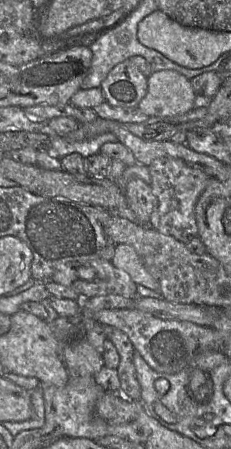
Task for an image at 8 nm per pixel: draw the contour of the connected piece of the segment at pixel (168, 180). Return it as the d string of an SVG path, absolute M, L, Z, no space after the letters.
M161 157L154 160L148 166L148 170L151 176L150 187L157 198L157 207L151 214L148 226L187 244L198 236L195 206L212 177L181 159L171 157Z

